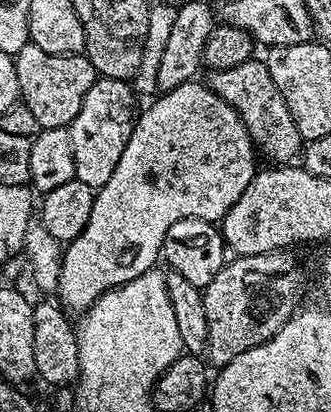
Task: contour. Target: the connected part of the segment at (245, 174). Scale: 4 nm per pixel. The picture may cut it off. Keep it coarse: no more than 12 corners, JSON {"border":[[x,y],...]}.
{"border":[[205,81],[137,115],[57,297],[84,312],[221,223],[256,147]]}

